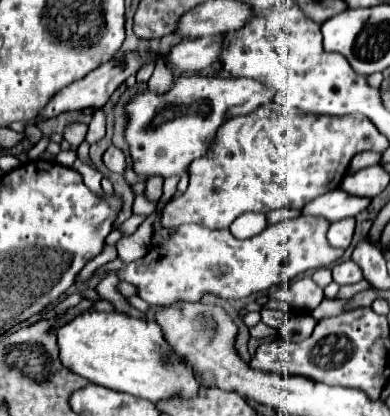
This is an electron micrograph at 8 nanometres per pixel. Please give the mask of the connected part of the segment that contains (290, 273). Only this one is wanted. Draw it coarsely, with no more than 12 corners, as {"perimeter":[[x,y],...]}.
{"perimeter":[[296,217],[250,239],[180,225],[106,263],[156,307],[240,299],[342,257],[328,221]]}

